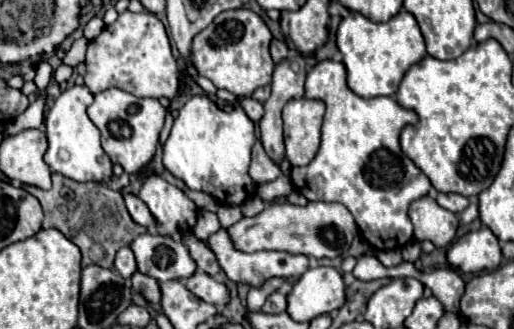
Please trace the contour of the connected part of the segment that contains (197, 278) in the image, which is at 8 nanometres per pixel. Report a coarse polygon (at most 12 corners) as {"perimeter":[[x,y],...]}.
{"perimeter":[[205,271],[183,281],[199,299],[225,307],[229,291]]}

